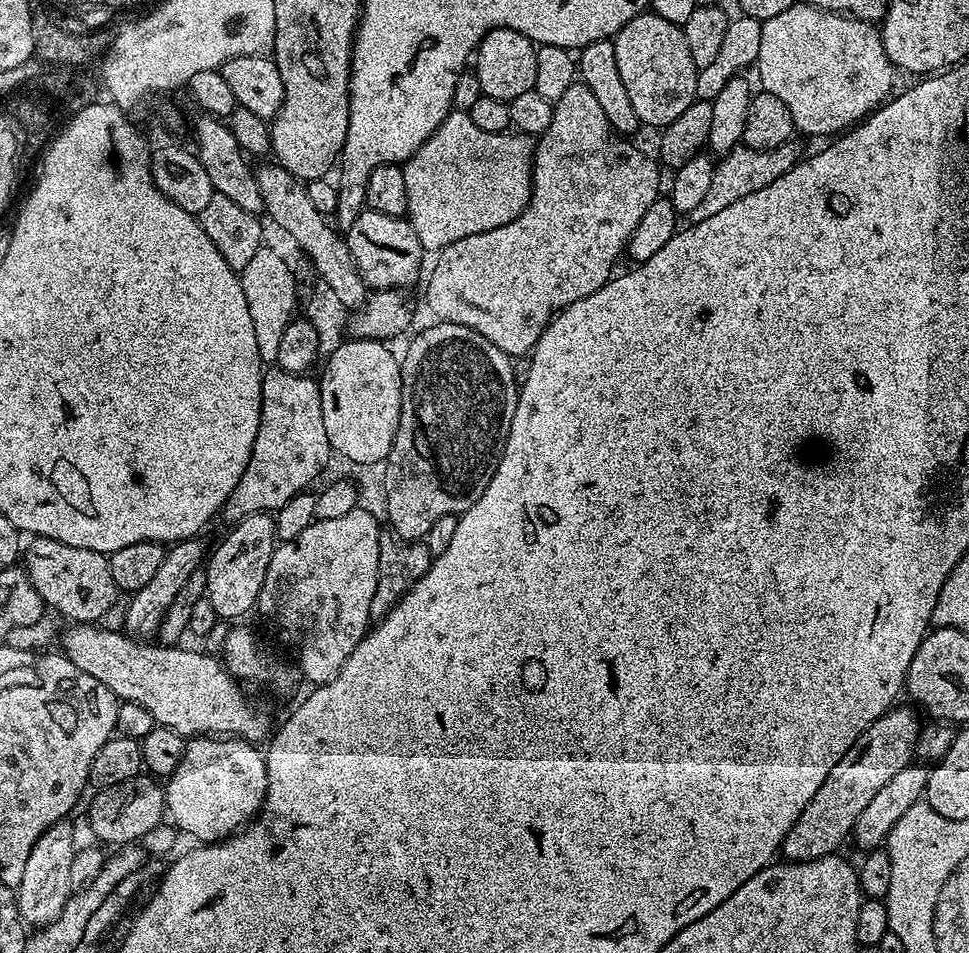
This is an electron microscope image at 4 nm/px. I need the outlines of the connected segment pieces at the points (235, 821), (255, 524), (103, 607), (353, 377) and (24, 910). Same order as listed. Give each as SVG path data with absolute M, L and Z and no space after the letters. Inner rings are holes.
M232 734L191 737L185 743L182 762L163 785L171 823L181 833L197 836L200 842L223 840L240 831L260 811L268 789L266 756L256 748L255 743Z
M255 512L237 520L227 531L228 537L213 552L211 549L207 557L204 590L217 617L221 621L232 622L235 616L244 616L255 609L262 582L266 578L266 566L270 566L270 558L278 541L275 519L266 512Z
M32 536L29 541L22 552L22 567L45 605L57 617L68 619L68 622L91 624L103 621L103 616L115 606L118 597L108 556L94 550L82 550L78 546L66 546L66 542L45 536Z
M347 342L336 348L336 353L328 360L324 377L319 377L322 398L322 422L326 422L328 441L335 455L352 456L356 464L372 464L376 456L387 457L392 449L392 438L400 421L400 360L388 352L380 342Z
M67 819L57 821L40 835L38 842L34 842L34 850L30 850L30 859L26 861L26 870L22 873L22 882L16 892L20 919L25 925L43 926L54 922L54 918L62 914L62 906L66 906L69 896L74 892L70 866L74 866L77 851L72 824Z

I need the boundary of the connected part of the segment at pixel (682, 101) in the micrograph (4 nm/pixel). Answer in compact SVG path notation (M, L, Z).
M645 10L618 30L612 45L618 75L622 77L622 86L626 86L626 94L641 125L653 124L656 130L663 130L696 99L698 70L694 58L690 58L690 46L686 46L681 25L666 22L657 12Z

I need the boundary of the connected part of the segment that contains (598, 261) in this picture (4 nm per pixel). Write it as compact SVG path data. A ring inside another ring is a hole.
M573 86L562 94L560 100L552 106L552 126L546 129L542 142L537 143L534 148L534 198L529 200L528 208L514 222L506 226L498 226L498 230L488 230L482 234L474 234L467 240L454 242L449 248L443 248L438 253L440 264L432 268L432 312L437 321L446 324L457 324L466 326L482 338L490 338L498 350L502 350L510 357L527 357L532 349L536 347L538 338L544 333L544 328L552 321L552 317L569 304L578 302L590 294L594 294L607 284L610 279L612 267L616 264L616 255L623 253L626 241L632 236L632 231L638 226L640 216L646 214L646 210L661 195L660 186L656 183L656 177L662 171L661 165L655 159L652 160L644 152L639 152L632 145L633 141L620 135L615 128L610 126L606 113L602 106L592 96L591 90L583 86Z

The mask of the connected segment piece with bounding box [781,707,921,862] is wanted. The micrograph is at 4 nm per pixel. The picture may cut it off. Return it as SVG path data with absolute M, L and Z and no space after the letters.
M899 708L889 709L876 719L834 764L822 786L784 837L781 851L789 861L813 860L835 853L842 838L851 833L871 798L899 770L913 761L921 725L908 709Z

